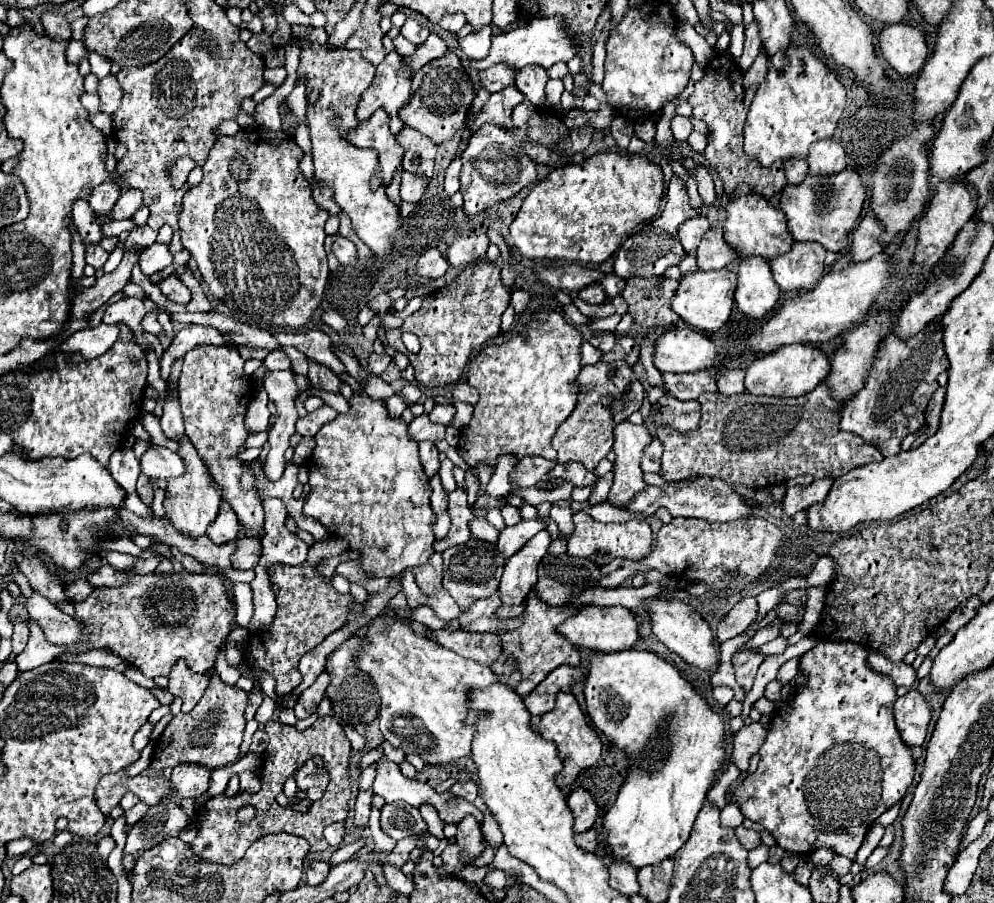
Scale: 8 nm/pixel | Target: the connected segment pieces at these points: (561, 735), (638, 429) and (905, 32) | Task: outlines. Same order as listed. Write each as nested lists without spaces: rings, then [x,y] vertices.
[[[564,691],[558,693],[556,707],[542,715],[538,731],[546,741],[556,743],[556,747],[558,747],[558,755],[560,755],[560,759],[564,763],[564,771],[558,775],[558,785],[560,787],[572,785],[580,771],[596,765],[596,761],[600,759],[602,743],[600,743],[598,735],[596,735],[596,731],[588,725],[586,715],[582,713],[582,709],[580,709],[580,705],[578,705],[578,701],[576,701],[576,697],[572,693],[564,693]]]
[[[622,421],[614,429],[614,485],[606,503],[626,509],[626,503],[638,495],[646,487],[644,471],[640,469],[640,459],[644,449],[652,443],[652,435],[644,425],[634,425],[630,421]]]
[[[906,23],[886,25],[880,33],[880,49],[900,75],[920,73],[928,57],[928,45],[920,29]]]

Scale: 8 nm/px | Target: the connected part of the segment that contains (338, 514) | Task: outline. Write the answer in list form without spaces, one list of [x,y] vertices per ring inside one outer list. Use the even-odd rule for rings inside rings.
[[[366,393],[354,395],[352,411],[338,415],[334,421],[320,427],[316,433],[316,449],[310,467],[310,495],[304,503],[304,515],[318,519],[332,535],[350,543],[350,551],[358,551],[362,569],[374,577],[400,575],[406,567],[428,563],[434,551],[434,513],[430,507],[432,489],[428,475],[418,459],[418,443],[408,439],[406,423],[390,419],[384,401],[372,401]]]

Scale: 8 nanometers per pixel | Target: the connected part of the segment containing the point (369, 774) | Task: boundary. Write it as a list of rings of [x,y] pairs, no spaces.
[[[366,767],[362,773],[360,773],[360,779],[358,779],[358,785],[360,789],[358,791],[368,791],[372,787],[372,781],[374,781],[374,767]]]

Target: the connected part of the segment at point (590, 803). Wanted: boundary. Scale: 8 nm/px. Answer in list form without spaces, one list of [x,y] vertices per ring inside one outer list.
[[[576,789],[574,793],[570,793],[568,797],[568,805],[576,817],[576,823],[574,823],[574,831],[586,831],[590,829],[596,819],[598,819],[598,805],[596,801],[592,799],[592,795],[586,791],[586,789]]]

